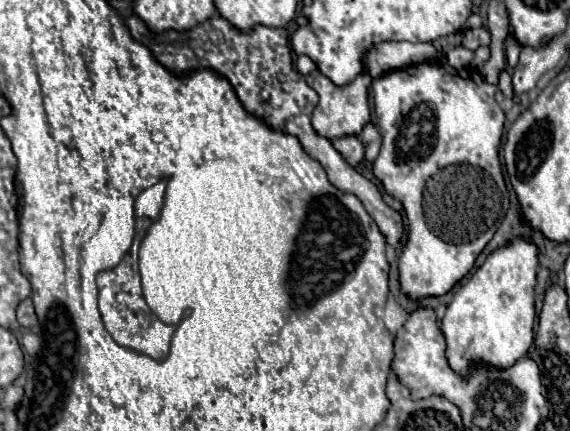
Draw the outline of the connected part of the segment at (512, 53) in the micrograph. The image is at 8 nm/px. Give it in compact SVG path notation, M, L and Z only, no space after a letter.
M511 32L508 34L504 44L507 64L511 68L515 68L519 60L521 46L518 44Z

